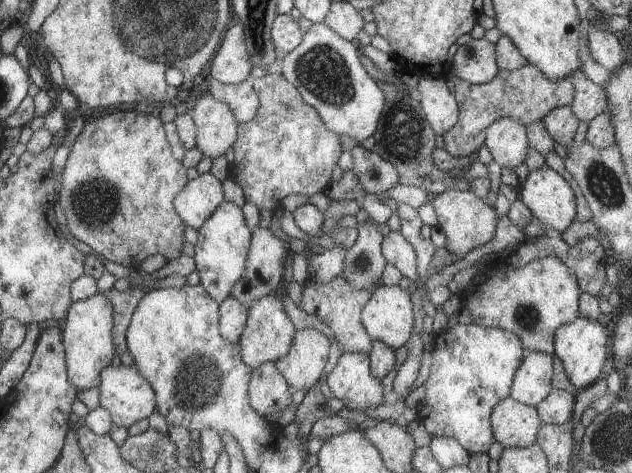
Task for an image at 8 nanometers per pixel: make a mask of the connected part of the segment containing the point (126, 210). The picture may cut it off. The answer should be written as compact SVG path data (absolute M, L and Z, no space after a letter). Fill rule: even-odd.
M119 111L117 113L111 113L111 115L105 115L104 117L95 118L95 121L91 123L85 123L82 127L81 133L77 136L72 143L65 167L62 172L63 181L61 181L61 189L59 189L59 205L65 213L65 219L67 219L67 227L69 227L69 233L80 241L89 245L97 255L101 255L107 261L121 264L125 267L138 268L141 263L149 263L149 259L153 259L153 255L160 253L167 260L177 259L182 255L187 255L185 251L185 228L189 225L185 225L184 220L176 208L176 195L184 189L189 183L189 167L185 167L183 163L184 159L177 159L176 152L173 151L173 144L169 141L167 123L161 121L160 115L152 115L151 113L142 113L140 111Z

